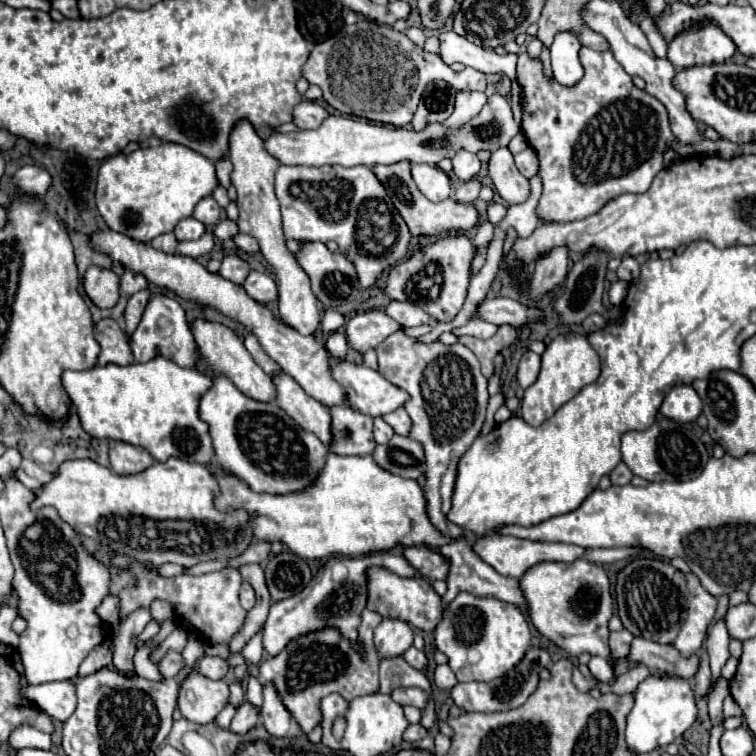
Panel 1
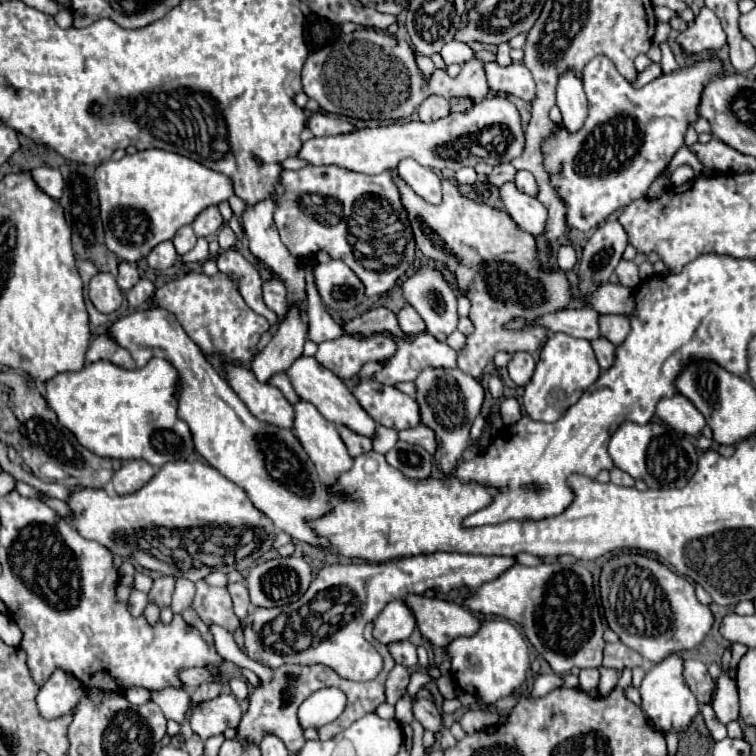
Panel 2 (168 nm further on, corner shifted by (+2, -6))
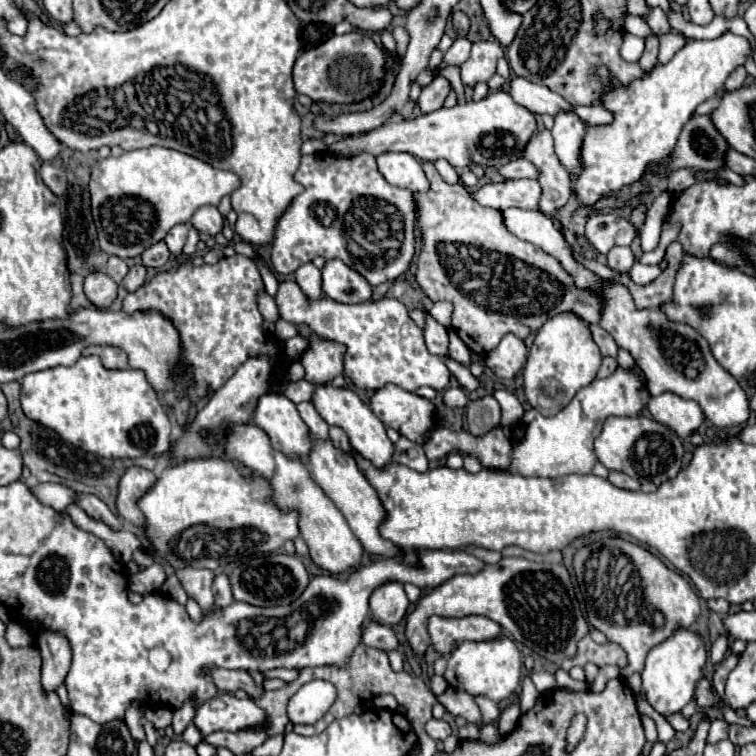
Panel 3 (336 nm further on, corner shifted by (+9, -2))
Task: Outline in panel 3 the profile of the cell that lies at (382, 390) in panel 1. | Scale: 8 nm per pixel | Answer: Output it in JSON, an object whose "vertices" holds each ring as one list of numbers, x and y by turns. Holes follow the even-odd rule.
{"vertices":[[394,384,376,390,370,398,370,408,384,426,392,426,418,444,422,444,422,434,434,426,434,404]]}

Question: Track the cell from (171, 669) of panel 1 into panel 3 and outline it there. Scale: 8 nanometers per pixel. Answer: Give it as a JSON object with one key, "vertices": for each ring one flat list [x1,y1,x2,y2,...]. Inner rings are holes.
{"vertices":[[206,668,206,676,212,678,216,688,220,692,236,692,236,690,246,690,250,698,256,698,262,694,262,688,250,678,246,670,226,670,226,668]]}

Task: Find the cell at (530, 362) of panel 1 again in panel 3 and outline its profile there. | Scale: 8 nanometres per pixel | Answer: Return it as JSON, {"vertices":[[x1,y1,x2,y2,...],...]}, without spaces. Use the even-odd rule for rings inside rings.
{"vertices":[[506,334,506,338,502,338,502,342,490,354,486,354,486,366,498,378,510,380,522,370,522,366,526,364,526,356,528,350,524,342,514,334]]}

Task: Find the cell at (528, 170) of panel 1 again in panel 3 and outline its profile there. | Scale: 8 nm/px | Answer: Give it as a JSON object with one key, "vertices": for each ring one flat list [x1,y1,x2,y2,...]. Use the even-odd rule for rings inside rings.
{"vertices":[[516,178,516,180,504,180,500,184,484,184,476,192,472,192,472,198,482,204,496,210,506,210,510,206,518,208,538,208,540,198,540,184,534,178]]}

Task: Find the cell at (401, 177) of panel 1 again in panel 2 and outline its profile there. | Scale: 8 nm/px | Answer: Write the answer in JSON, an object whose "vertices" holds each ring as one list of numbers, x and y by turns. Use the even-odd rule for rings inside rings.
{"vertices":[[395,176,395,180,401,192,403,206,409,212,409,222,417,240,417,248,423,252,423,256,445,264,447,270,455,276,457,286,463,290,463,296,467,296,471,302,469,320,473,322,475,330,467,336,467,346,459,352,459,360,457,360,459,368,465,374,477,378,481,376,483,368,493,360,497,352,517,352,517,350,535,352,541,346,543,336,549,334,549,330,545,330,545,334,543,334,543,326,525,326,525,330,505,330,503,324,509,322,509,318,541,318,541,314,565,310,573,298,567,276,557,270,551,270,551,272,541,270,537,262,539,260,537,250,533,248,535,240,527,238,527,234,517,228,517,224,509,218,505,210,493,208,483,200,475,200,467,194,461,194,459,186,453,180,443,180,443,202,437,206,417,196,399,176]]}

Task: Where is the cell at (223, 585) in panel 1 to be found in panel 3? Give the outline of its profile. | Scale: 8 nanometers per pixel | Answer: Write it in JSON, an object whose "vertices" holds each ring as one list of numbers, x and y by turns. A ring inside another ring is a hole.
{"vertices":[[190,568,176,570,176,578,180,580,188,598,194,598,204,612,210,612,214,608,214,592,212,592,214,574,210,570,190,570]]}

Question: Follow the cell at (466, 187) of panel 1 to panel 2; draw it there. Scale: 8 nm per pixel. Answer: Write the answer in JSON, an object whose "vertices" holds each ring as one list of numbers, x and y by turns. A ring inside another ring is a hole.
{"vertices":[[499,164,493,168,493,172,489,174,487,180,489,180,489,184,503,186,505,182,513,182,515,174,517,174,517,168,513,164]]}

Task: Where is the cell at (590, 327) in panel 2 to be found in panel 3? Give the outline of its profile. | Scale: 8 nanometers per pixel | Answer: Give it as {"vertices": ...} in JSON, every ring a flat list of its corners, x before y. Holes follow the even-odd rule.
{"vertices":[[588,324,588,328,590,328,590,334,592,334,592,340,598,344,598,348,600,348,600,352,606,356,606,354,610,354,610,356,616,356,616,352,618,352,618,346,616,346,616,342,614,342,614,338,606,332,606,330,602,330,598,324]]}

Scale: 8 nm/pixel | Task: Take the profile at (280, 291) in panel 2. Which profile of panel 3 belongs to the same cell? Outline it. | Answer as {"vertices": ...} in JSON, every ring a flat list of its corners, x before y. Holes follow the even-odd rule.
{"vertices":[[280,280,274,300,282,320,296,326,306,324,316,336,348,346,344,356,344,374,358,388,378,390,390,382,402,390,414,392,420,386,444,390,450,384,452,372,446,366,446,356,428,352,422,338,422,328,408,316,406,306,394,298,362,304,340,304,330,298,308,302,294,280]]}

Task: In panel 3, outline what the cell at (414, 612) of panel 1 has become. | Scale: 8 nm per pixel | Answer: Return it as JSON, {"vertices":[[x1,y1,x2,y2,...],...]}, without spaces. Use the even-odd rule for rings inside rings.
{"vertices":[[464,616,464,618,428,618,430,644,440,654,450,654,454,646,464,640,486,640,502,634,500,624,486,616]]}

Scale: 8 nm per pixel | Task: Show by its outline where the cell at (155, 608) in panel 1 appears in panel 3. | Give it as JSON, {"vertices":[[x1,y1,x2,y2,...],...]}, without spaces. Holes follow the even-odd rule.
{"vertices":[[190,696,178,710,174,710,174,718,172,718,172,728,174,728,174,734,182,734,182,730,192,722,196,714,196,704,194,704,194,696]]}

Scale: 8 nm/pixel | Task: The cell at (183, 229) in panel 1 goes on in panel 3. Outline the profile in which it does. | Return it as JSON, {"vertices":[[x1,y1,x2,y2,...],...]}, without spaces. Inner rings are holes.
{"vertices":[[178,224,168,232,164,242,168,244,172,254,182,254,182,246,186,242,186,236,188,236,188,224]]}

